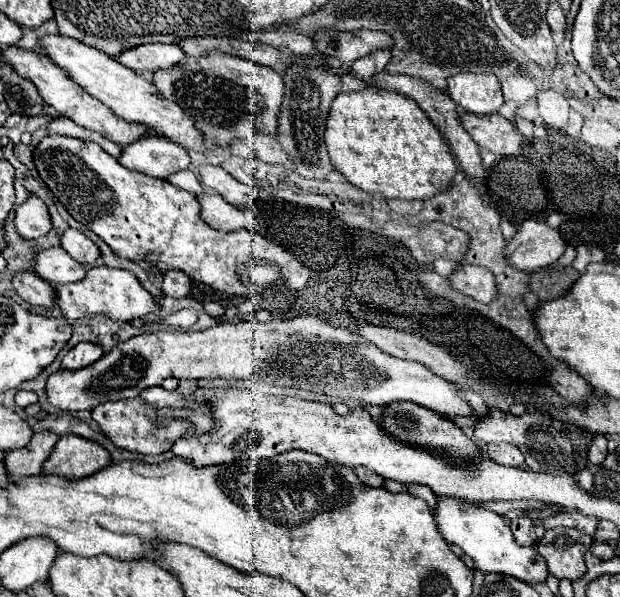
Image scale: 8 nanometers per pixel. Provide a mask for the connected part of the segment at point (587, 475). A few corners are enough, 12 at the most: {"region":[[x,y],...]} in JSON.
{"region":[[594,468],[578,474],[578,486],[594,496]]}

